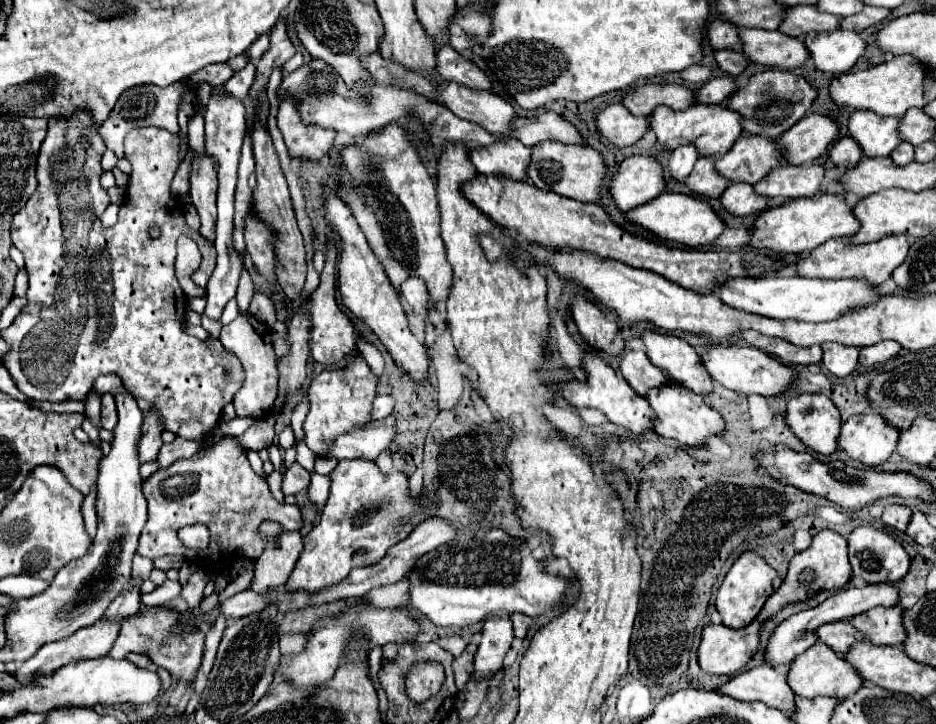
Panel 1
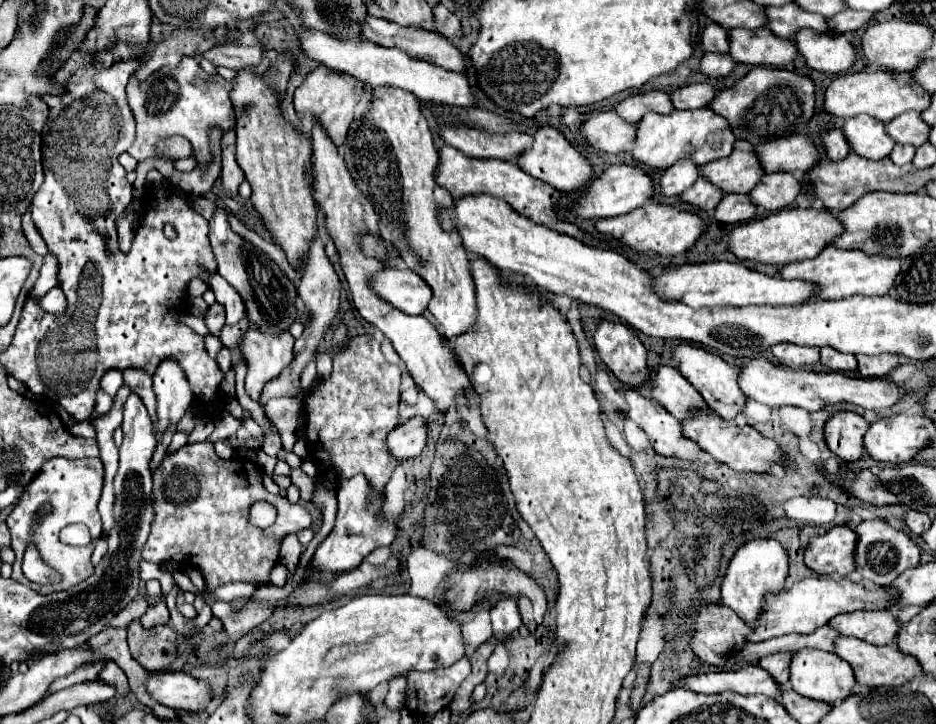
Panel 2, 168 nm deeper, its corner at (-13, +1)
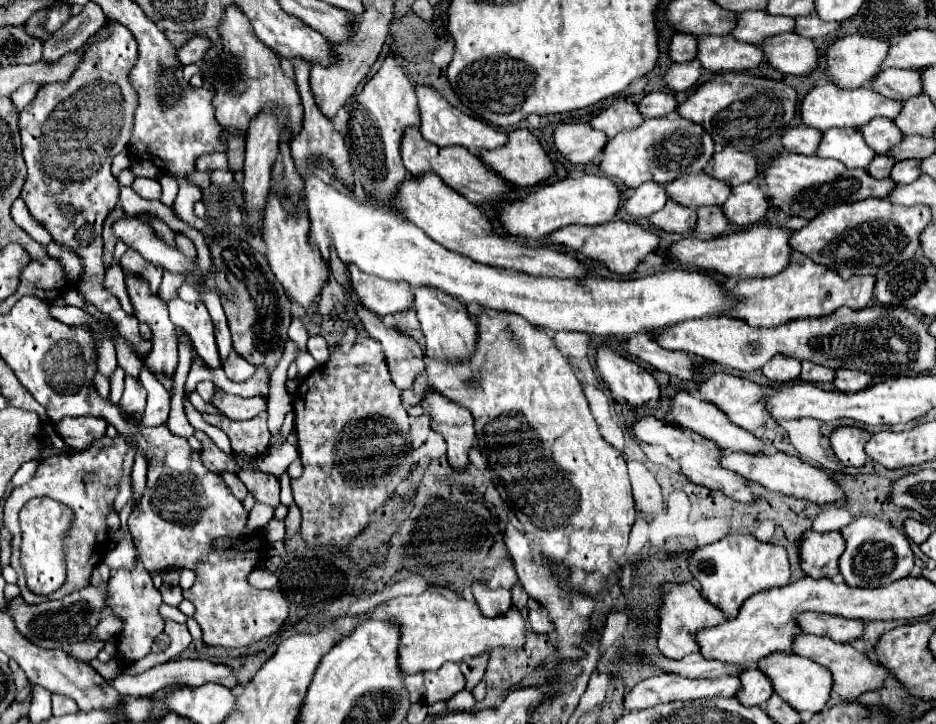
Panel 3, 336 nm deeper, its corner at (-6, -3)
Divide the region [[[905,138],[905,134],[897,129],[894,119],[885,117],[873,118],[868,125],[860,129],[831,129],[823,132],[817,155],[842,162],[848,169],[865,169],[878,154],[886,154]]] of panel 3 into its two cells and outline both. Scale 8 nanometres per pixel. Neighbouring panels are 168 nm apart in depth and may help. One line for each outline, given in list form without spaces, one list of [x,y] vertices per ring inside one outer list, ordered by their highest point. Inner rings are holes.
[[[885,117],[873,118],[868,125],[860,127],[860,133],[864,136],[864,141],[878,154],[886,154],[905,138],[905,134],[897,129],[894,119]]]
[[[831,129],[823,132],[817,155],[842,162],[848,169],[865,169],[876,152],[864,141],[859,129]]]

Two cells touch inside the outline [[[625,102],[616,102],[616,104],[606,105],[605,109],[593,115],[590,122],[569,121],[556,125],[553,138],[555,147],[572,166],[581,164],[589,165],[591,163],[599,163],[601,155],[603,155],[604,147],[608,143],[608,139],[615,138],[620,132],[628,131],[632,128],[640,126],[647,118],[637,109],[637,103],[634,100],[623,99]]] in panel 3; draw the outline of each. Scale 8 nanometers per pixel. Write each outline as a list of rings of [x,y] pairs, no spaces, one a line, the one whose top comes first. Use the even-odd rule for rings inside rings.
[[[623,99],[625,102],[606,105],[605,109],[593,115],[589,122],[595,130],[606,133],[608,138],[615,138],[620,132],[640,126],[647,118],[637,109],[634,100]]]
[[[569,121],[556,125],[553,138],[555,147],[572,166],[599,163],[608,143],[606,133],[595,130],[589,122]]]

